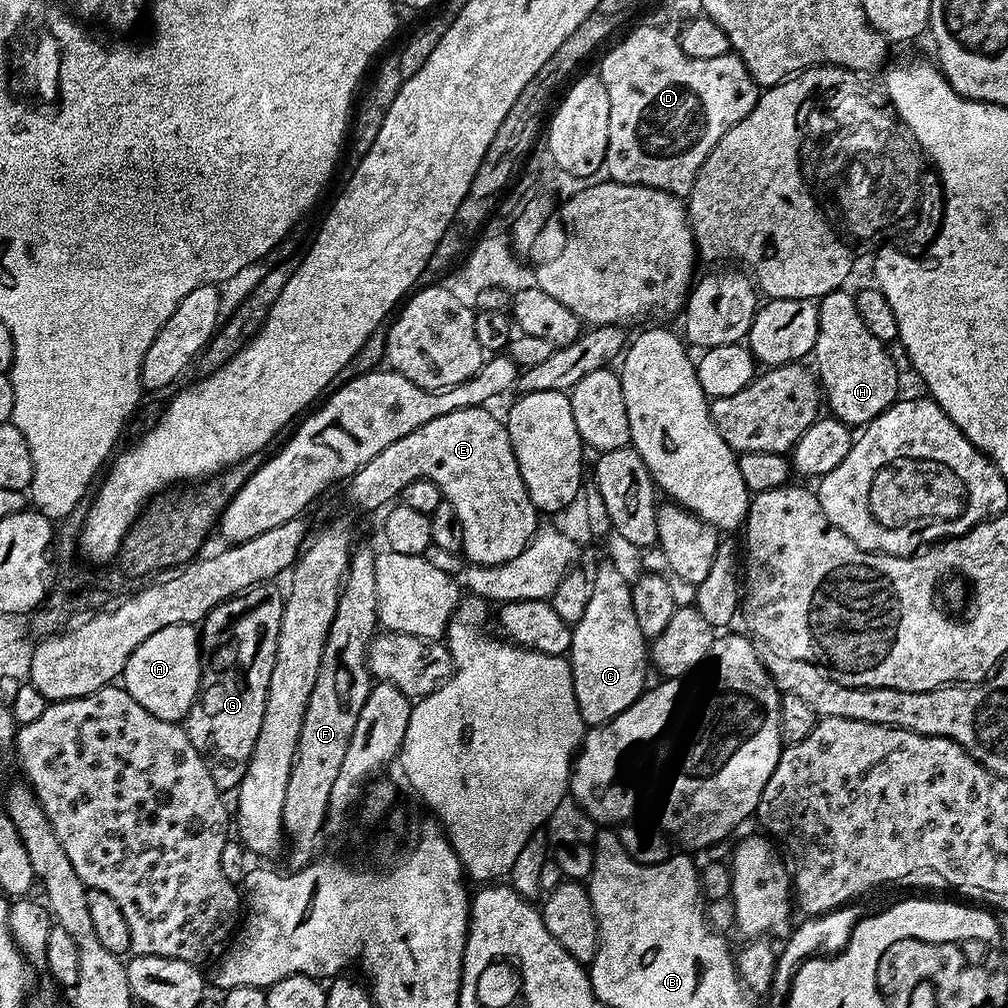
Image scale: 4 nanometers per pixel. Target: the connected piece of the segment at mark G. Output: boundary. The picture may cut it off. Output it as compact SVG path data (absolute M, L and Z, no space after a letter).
M265 582L245 588L240 595L210 610L199 629L200 655L204 663L200 692L182 727L194 750L198 750L206 770L210 770L210 778L214 778L221 790L239 788L262 730L284 613L285 593L278 585Z

